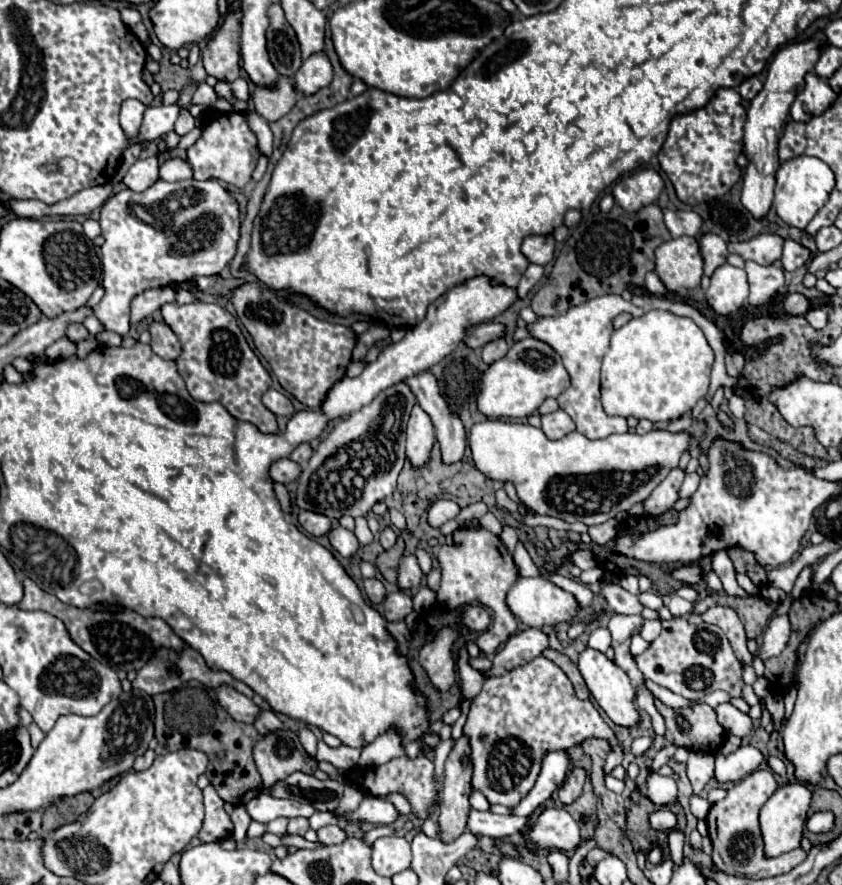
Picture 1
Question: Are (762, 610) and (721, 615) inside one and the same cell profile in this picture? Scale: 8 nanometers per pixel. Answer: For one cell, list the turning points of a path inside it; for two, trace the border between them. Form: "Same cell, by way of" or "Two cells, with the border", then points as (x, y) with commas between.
Two cells, with the border (693, 612), (695, 614), (703, 614), (711, 606), (727, 605), (729, 608), (733, 608), (739, 615), (741, 622), (744, 624), (748, 639)

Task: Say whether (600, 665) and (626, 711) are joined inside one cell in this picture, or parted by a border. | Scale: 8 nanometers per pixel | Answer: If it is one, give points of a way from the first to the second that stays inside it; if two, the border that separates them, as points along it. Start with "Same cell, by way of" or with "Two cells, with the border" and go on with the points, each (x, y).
Same cell, by way of (615, 687)

